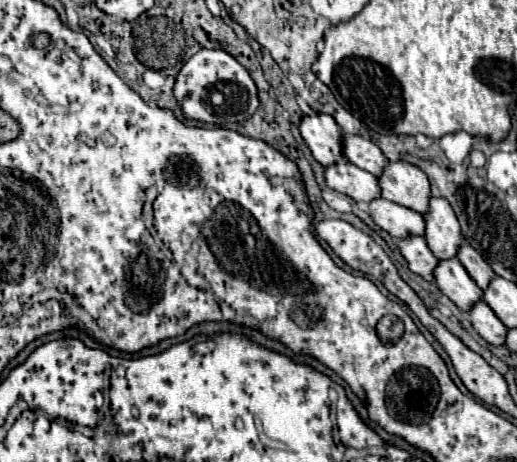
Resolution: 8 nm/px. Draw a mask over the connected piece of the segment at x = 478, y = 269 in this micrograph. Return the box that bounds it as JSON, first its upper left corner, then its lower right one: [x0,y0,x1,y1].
[458,244,494,288]

